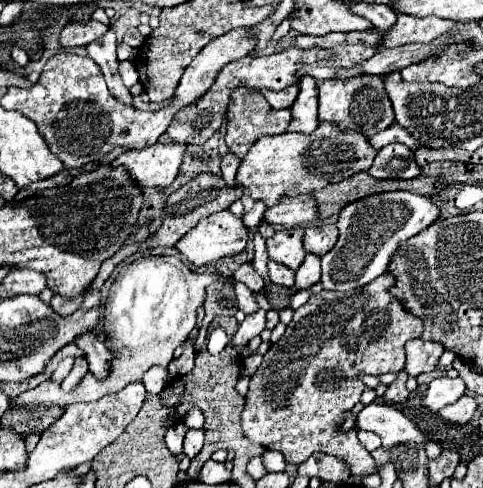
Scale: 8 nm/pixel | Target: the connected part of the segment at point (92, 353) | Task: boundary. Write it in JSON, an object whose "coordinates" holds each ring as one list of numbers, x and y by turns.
{"coordinates":[[85,333,75,343,85,351,85,357,87,357,87,363,89,363,89,371,93,375,97,375,99,379,107,379,107,373,109,373,113,357,111,357,111,351,105,347,105,343,101,343,95,337,95,333]]}

